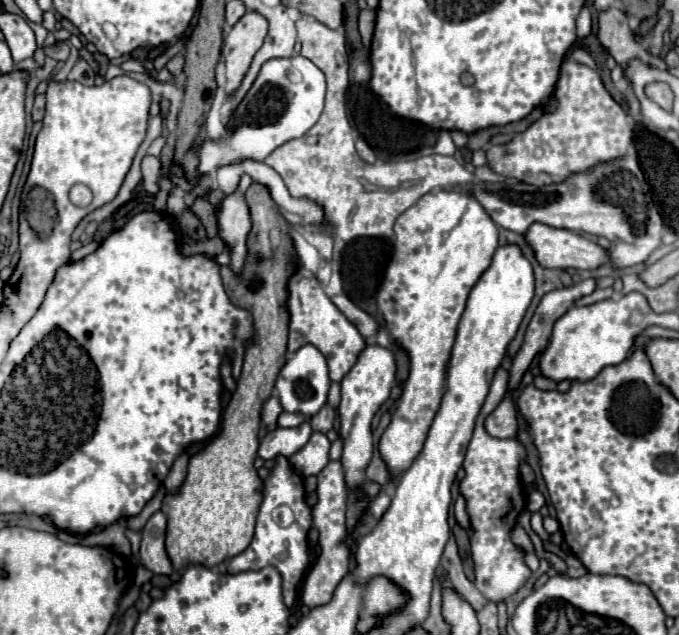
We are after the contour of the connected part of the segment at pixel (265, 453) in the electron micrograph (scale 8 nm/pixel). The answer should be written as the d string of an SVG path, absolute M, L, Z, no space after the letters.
M302 422L296 428L280 428L280 426L276 426L260 442L258 456L264 458L264 460L272 460L276 456L290 458L294 452L298 452L308 442L310 434L312 434L312 428L310 428L308 422Z

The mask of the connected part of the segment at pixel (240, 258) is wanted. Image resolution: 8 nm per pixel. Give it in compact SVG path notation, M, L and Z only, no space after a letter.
M244 174L242 180L240 180L240 188L238 188L240 192L226 196L220 210L216 210L220 236L224 238L224 242L228 246L232 246L232 264L230 266L232 266L234 272L240 272L242 266L244 266L246 236L248 236L250 226L252 226L246 200L242 196L248 190L250 184L252 184L252 178L248 174Z

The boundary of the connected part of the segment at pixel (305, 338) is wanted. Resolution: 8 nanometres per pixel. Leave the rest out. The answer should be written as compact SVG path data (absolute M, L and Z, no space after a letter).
M300 268L288 282L290 298L288 298L288 310L290 310L290 340L288 340L288 352L296 352L300 344L312 344L316 346L330 370L330 378L334 382L340 382L350 368L356 364L360 352L368 346L366 338L358 332L358 328L336 308L336 304L330 300L330 296L324 292L322 284L316 280L316 276L304 268Z

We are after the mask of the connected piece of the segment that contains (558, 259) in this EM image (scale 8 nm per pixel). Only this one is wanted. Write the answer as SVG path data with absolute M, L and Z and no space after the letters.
M534 222L528 232L526 232L526 240L528 244L534 248L536 260L544 266L544 268L574 268L574 270L596 270L602 264L610 262L610 250L602 248L600 244L580 236L578 232L572 230L564 230L564 228L554 228L548 224L540 224Z

